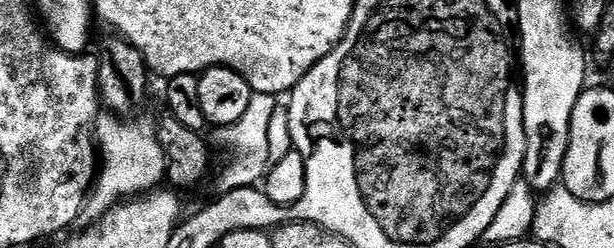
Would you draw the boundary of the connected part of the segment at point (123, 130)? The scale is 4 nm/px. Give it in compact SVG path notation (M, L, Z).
M116 115L99 118L98 149L102 154L102 168L86 206L87 216L92 216L92 219L103 217L109 209L125 199L155 190L165 180L168 160L164 157L164 148L160 146L157 126L148 121L141 125L128 124L132 123Z

